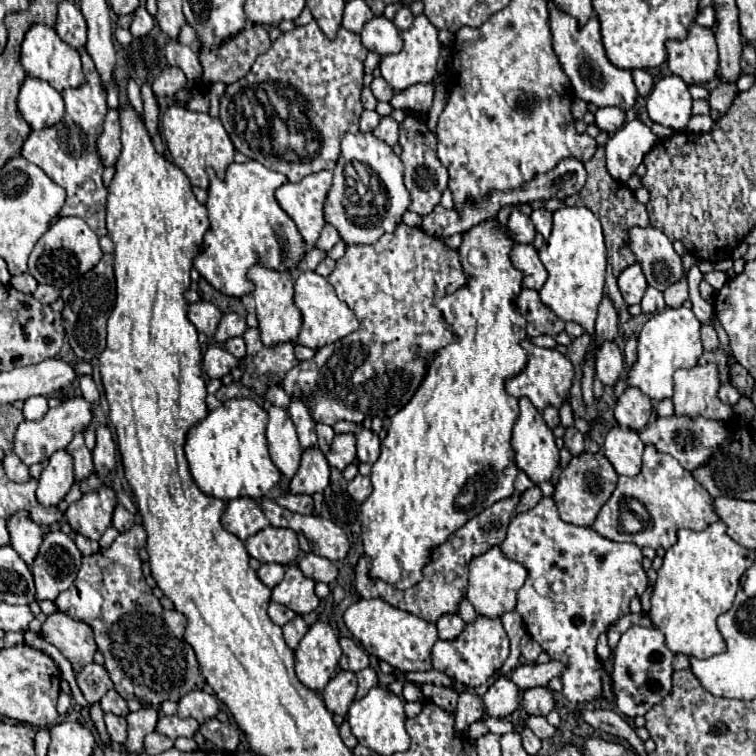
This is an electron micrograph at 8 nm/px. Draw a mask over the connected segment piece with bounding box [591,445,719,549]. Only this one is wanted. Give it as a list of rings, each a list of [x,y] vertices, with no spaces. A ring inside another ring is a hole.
[[[645,445],[643,451],[643,467],[641,473],[635,477],[619,477],[615,491],[607,499],[607,503],[601,507],[595,523],[591,525],[599,535],[611,539],[611,541],[629,541],[639,547],[651,547],[651,549],[669,549],[677,541],[677,529],[693,529],[701,531],[707,525],[715,523],[719,517],[713,507],[713,497],[693,479],[693,475],[679,465],[677,459],[669,457],[667,453],[657,453],[653,445]],[[623,497],[635,497],[639,499],[647,511],[651,525],[637,531],[637,533],[627,533],[621,527],[619,519],[619,501]]]

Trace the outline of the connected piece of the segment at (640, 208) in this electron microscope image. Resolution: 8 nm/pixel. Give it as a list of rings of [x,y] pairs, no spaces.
[[[598,146],[595,155],[591,157],[591,161],[585,163],[585,169],[587,169],[587,183],[585,187],[577,193],[577,195],[571,195],[565,199],[567,205],[583,205],[583,207],[589,207],[601,221],[603,225],[603,235],[605,235],[605,245],[607,245],[607,268],[605,276],[605,293],[617,311],[623,311],[627,309],[619,289],[617,289],[617,275],[635,263],[635,257],[633,257],[633,251],[627,247],[627,239],[629,239],[629,229],[631,227],[649,227],[649,221],[647,221],[647,209],[643,203],[639,203],[635,199],[635,195],[631,193],[625,183],[620,181],[613,181],[613,177],[609,177],[607,169],[605,169],[605,149]]]

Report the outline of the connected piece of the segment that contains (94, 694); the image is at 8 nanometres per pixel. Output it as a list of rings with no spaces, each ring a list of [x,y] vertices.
[[[91,663],[81,673],[77,673],[77,685],[79,685],[83,697],[89,703],[95,703],[113,687],[113,681],[103,665]]]

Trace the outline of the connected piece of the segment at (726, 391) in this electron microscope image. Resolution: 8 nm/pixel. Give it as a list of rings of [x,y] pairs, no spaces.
[[[727,383],[727,385],[721,385],[721,389],[718,391],[718,397],[723,403],[735,404],[739,401],[741,395],[737,393],[737,389],[733,389],[733,387]]]

